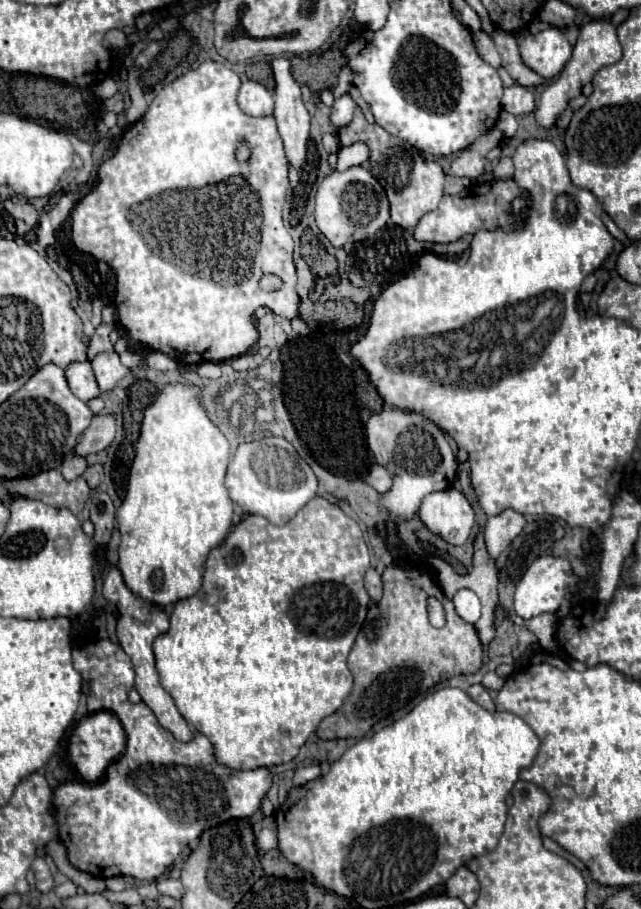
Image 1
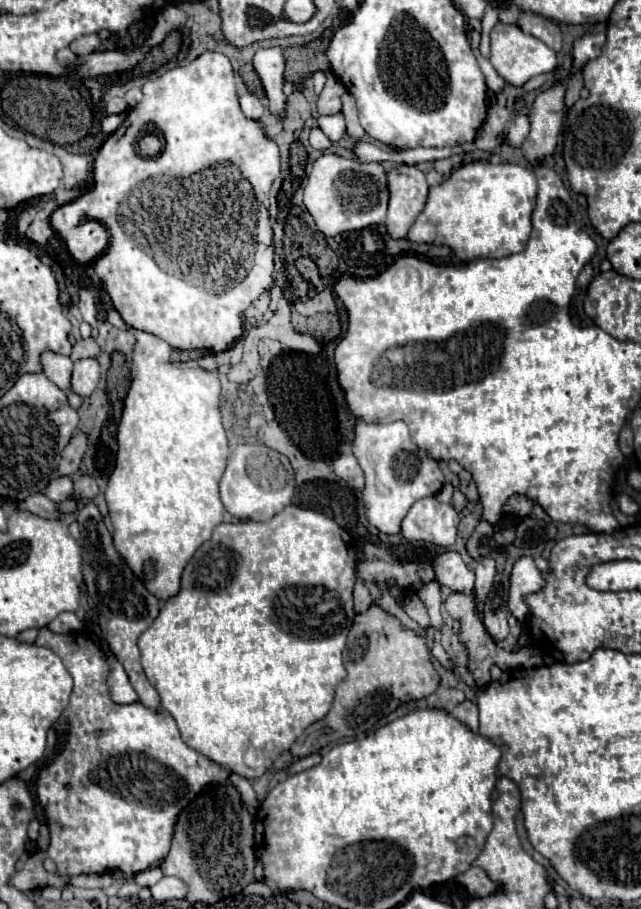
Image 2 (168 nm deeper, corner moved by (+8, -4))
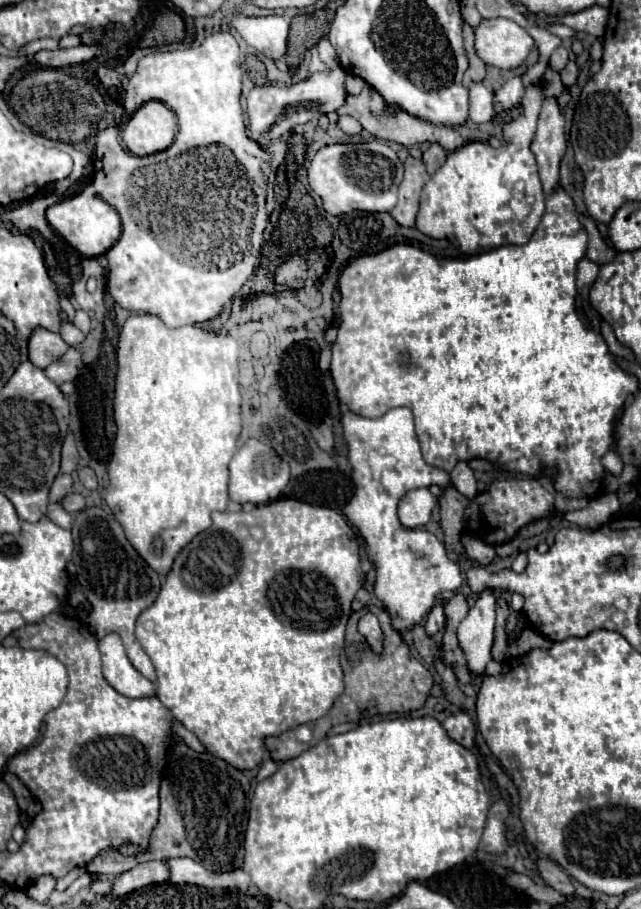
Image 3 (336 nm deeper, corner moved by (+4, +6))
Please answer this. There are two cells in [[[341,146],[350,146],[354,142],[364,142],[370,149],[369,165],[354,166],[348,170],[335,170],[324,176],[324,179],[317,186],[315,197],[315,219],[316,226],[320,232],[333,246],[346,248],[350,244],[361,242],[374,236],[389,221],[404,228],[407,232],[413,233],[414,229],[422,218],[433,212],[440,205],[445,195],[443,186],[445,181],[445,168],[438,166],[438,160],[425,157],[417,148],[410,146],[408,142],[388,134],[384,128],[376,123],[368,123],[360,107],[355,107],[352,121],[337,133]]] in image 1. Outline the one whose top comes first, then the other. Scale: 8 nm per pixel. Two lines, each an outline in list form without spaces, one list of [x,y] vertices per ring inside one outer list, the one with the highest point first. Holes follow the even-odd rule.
[[[355,107],[352,121],[337,133],[341,146],[350,146],[354,142],[364,142],[370,149],[369,170],[383,185],[390,203],[391,222],[413,233],[422,218],[433,212],[440,205],[445,195],[443,186],[445,168],[438,166],[438,160],[425,157],[417,148],[408,142],[388,134],[384,128],[376,123],[368,123],[360,107]]]
[[[367,165],[335,170],[324,176],[315,197],[316,226],[333,246],[346,248],[374,236],[391,221],[390,203],[384,190]]]

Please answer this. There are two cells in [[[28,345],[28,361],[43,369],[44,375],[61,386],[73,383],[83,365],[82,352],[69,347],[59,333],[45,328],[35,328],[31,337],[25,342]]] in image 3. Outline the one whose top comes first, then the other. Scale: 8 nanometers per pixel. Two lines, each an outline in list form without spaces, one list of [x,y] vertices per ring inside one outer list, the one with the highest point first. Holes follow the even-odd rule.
[[[41,327],[32,330],[25,343],[28,345],[28,361],[40,369],[52,365],[69,348],[59,333]]]
[[[69,347],[66,353],[62,354],[58,360],[52,362],[52,365],[43,369],[44,375],[61,386],[63,383],[73,383],[77,378],[80,367],[83,365],[82,352],[78,354],[78,348]]]

